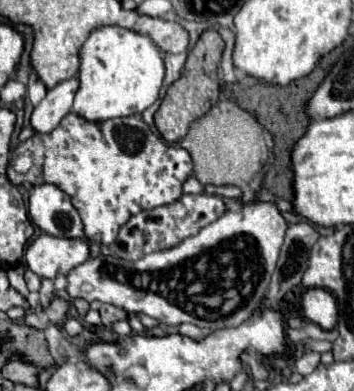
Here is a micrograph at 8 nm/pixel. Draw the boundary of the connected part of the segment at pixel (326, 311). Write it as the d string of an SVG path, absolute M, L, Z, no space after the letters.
M316 287L316 289L304 291L300 297L300 307L302 307L302 315L308 321L320 325L322 329L332 329L336 325L336 317L338 317L336 303L330 291L326 289Z

